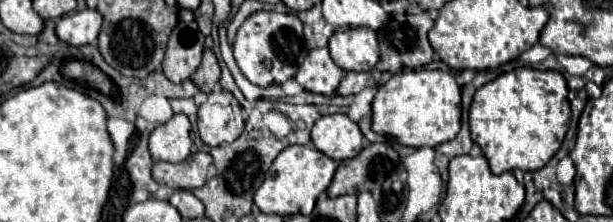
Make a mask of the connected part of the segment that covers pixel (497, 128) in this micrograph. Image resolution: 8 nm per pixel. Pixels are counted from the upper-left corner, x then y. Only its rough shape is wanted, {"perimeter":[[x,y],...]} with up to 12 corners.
{"perimeter":[[556,70],[476,90],[472,140],[492,174],[540,170],[570,122]]}

